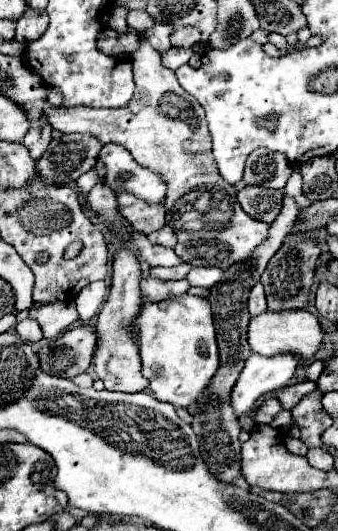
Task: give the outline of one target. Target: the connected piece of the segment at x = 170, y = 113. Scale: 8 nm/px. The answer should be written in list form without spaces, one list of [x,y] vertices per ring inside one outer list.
[[[147,40],[133,54],[133,78],[135,94],[125,108],[53,108],[49,104],[45,106],[45,116],[55,130],[65,134],[93,134],[103,144],[121,144],[141,166],[163,174],[169,186],[165,224],[175,230],[175,254],[183,262],[191,266],[217,266],[221,270],[243,262],[267,238],[269,224],[247,216],[235,200],[235,188],[219,178],[201,104],[179,86],[175,72],[161,64],[161,54]]]

